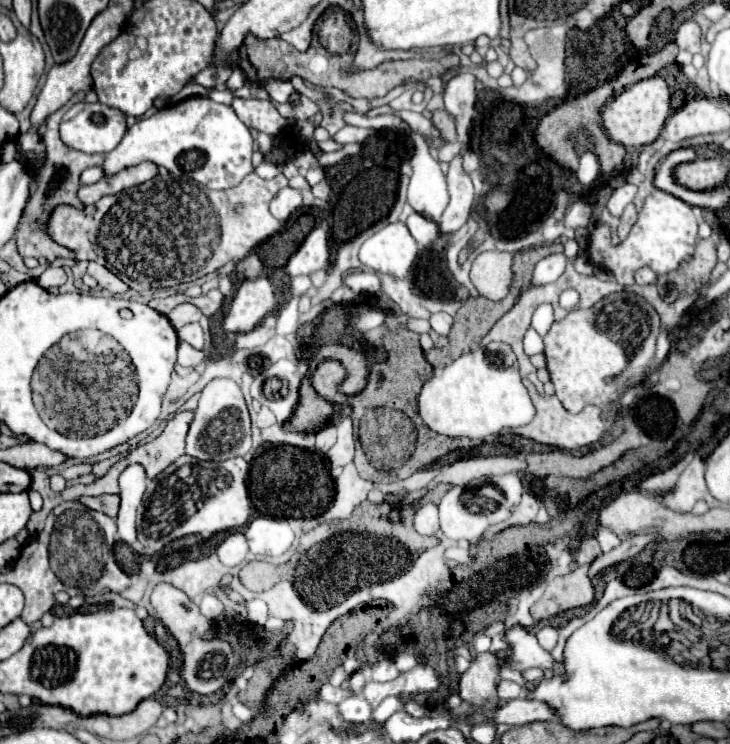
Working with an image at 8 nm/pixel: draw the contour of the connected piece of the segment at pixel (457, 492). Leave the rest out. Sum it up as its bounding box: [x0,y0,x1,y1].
[440,487,488,541]

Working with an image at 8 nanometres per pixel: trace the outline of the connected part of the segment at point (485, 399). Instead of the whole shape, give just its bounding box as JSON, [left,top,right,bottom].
[418,343,536,443]

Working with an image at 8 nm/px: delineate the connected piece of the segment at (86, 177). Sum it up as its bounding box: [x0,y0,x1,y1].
[80,167,104,185]

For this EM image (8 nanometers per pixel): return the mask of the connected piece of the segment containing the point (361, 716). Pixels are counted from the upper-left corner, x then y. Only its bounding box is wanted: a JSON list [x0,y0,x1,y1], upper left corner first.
[340,695,372,723]

